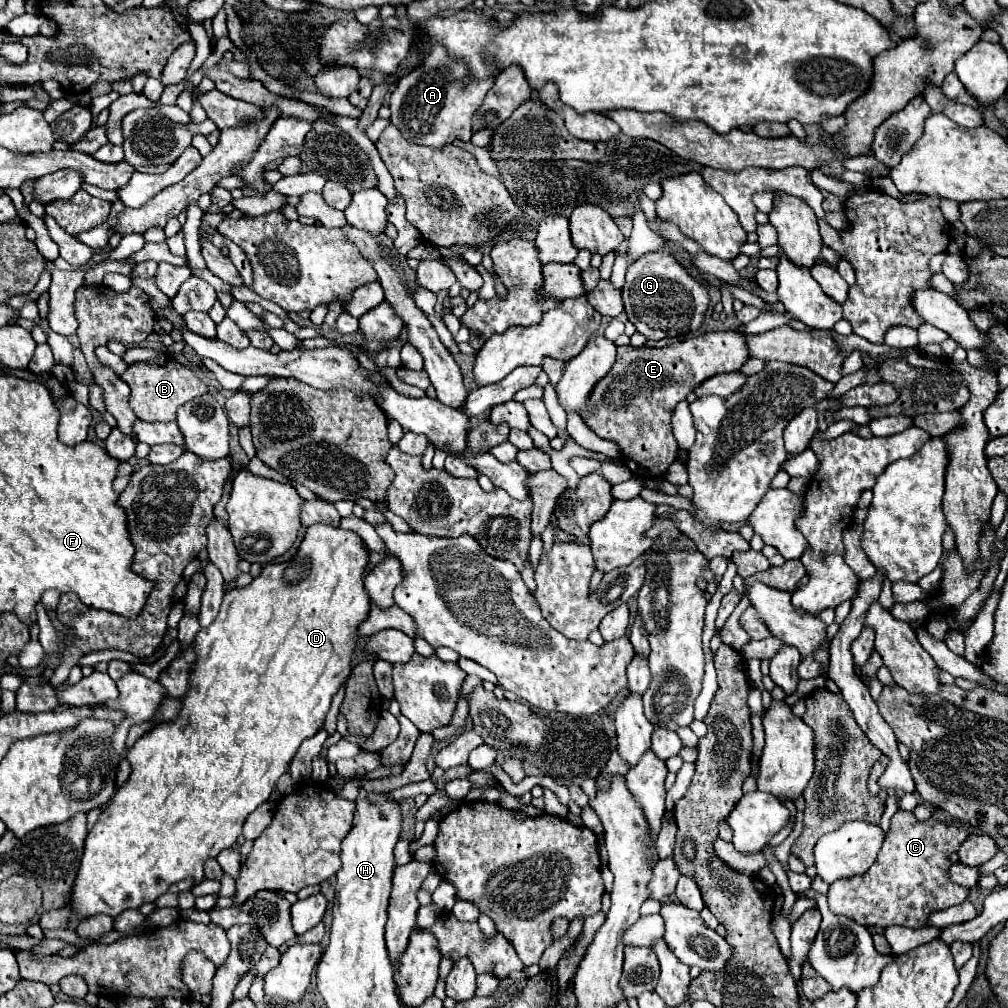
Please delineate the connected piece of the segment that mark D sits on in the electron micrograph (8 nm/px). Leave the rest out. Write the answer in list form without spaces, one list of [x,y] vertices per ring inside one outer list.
[[[314,524],[308,528],[296,556],[288,562],[282,562],[278,566],[266,564],[262,568],[262,574],[252,580],[252,584],[244,588],[232,588],[224,594],[220,614],[216,620],[198,632],[194,638],[196,644],[196,654],[198,662],[192,668],[190,674],[190,690],[182,698],[182,710],[176,720],[172,722],[162,722],[158,724],[152,732],[144,734],[134,748],[126,754],[126,760],[130,762],[132,774],[124,782],[122,788],[116,790],[116,794],[110,798],[110,802],[104,806],[98,822],[86,836],[84,844],[84,856],[80,862],[80,870],[74,882],[74,892],[70,894],[70,910],[78,914],[82,920],[96,916],[96,914],[108,914],[116,918],[128,908],[140,908],[142,904],[154,902],[158,896],[168,892],[168,888],[180,880],[186,880],[188,876],[194,878],[198,884],[204,880],[202,866],[208,858],[216,858],[224,848],[232,848],[236,844],[238,836],[242,834],[242,824],[248,818],[250,812],[254,812],[260,804],[264,804],[276,786],[276,780],[288,770],[290,760],[294,758],[296,750],[306,738],[312,738],[322,726],[326,712],[330,710],[330,700],[338,692],[338,688],[348,680],[350,676],[350,658],[352,652],[356,650],[356,628],[362,620],[366,620],[370,612],[370,598],[364,590],[364,580],[362,572],[368,562],[368,552],[362,546],[362,540],[356,532],[342,530],[342,528],[332,528],[326,524]]]

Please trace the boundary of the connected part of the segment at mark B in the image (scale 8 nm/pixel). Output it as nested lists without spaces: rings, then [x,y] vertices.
[[[158,354],[152,360],[136,362],[120,374],[120,378],[130,386],[130,404],[136,416],[144,422],[170,422],[176,420],[176,410],[184,402],[202,396],[208,392],[208,386],[180,362],[170,358],[168,354]]]

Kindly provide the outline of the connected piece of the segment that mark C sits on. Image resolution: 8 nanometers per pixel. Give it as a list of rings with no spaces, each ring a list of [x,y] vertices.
[[[898,810],[892,818],[886,842],[868,872],[836,880],[830,886],[830,910],[854,918],[862,926],[924,928],[930,912],[950,908],[968,898],[970,890],[954,884],[948,876],[952,864],[948,856],[962,846],[966,836],[968,832],[964,826],[940,822],[936,818],[920,822],[912,812]]]

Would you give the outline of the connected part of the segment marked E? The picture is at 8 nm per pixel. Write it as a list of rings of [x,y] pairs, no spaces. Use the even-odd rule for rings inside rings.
[[[710,332],[664,348],[618,346],[612,370],[596,384],[596,388],[590,394],[588,410],[584,412],[584,422],[600,438],[612,440],[622,448],[624,464],[636,478],[660,478],[666,474],[668,466],[678,458],[678,444],[670,424],[674,406],[686,400],[686,394],[690,394],[702,380],[722,372],[738,372],[742,364],[748,360],[748,356],[750,354],[746,352],[746,340],[742,340],[742,334],[738,332]]]

